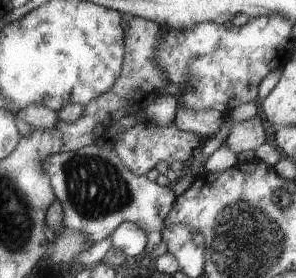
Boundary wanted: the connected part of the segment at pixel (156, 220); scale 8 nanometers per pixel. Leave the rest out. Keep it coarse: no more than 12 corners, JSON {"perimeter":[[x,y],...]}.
{"perimeter":[[105,142],[47,156],[65,227],[92,245],[123,222],[162,242],[172,187]]}

